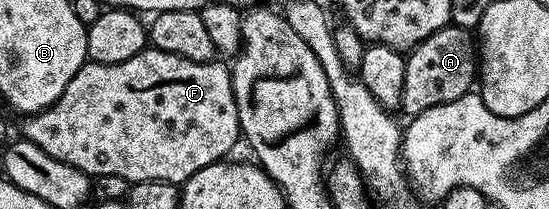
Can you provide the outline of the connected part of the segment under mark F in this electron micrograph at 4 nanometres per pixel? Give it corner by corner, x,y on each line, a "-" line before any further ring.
148,48
129,60
121,60
121,64
97,64
86,61
83,67
65,84
65,92
61,92
59,99
49,108
38,110
35,114
28,114
22,119
22,137
28,142
37,144
41,152
49,152
53,160
61,160
88,176
108,174
109,176
123,176
129,183
144,182
145,180
161,180
162,182
185,183
195,172
211,165
214,162
222,162
228,157
227,154
235,146
235,141
240,141
239,117
237,116
237,100
233,96
233,84
231,72
226,65
222,66
219,60
210,62
198,62
197,60
185,60
185,56
177,56
168,50

